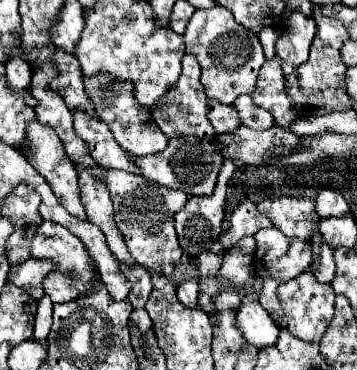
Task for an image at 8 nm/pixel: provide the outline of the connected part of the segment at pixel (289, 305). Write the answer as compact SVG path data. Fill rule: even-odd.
M303 272L297 278L279 284L277 296L279 296L279 302L281 302L283 310L281 310L281 318L277 318L275 324L283 330L289 330L289 334L293 334L299 340L319 342L321 336L325 334L329 322L333 320L333 310L335 310L333 288L329 284L317 282L317 278L313 274Z

